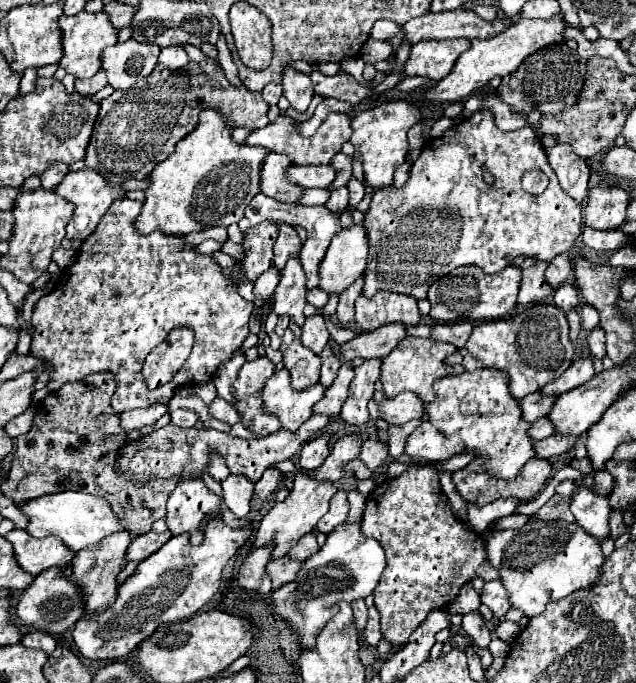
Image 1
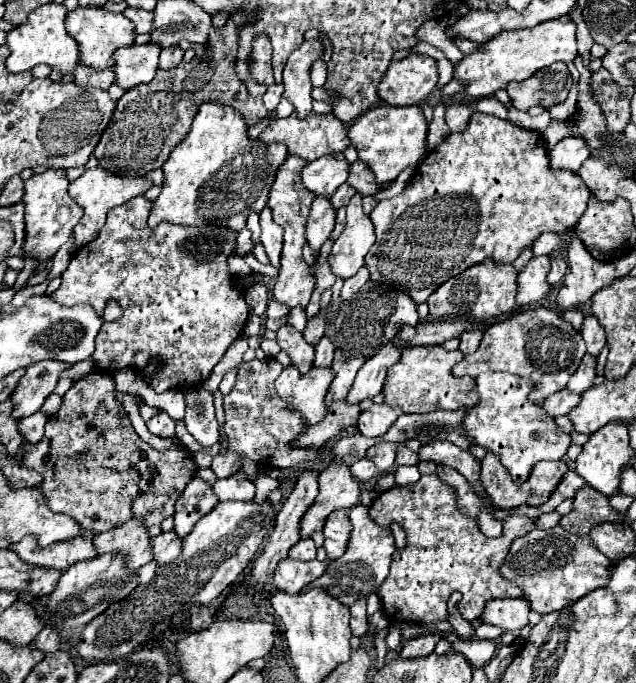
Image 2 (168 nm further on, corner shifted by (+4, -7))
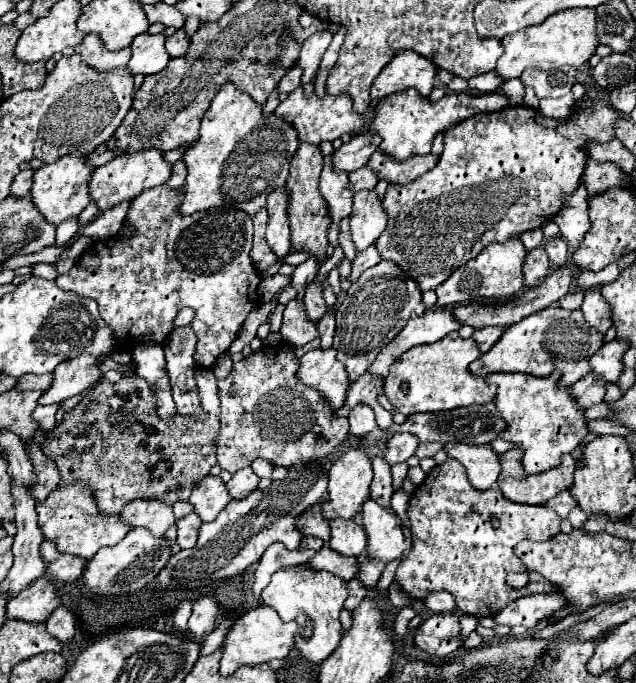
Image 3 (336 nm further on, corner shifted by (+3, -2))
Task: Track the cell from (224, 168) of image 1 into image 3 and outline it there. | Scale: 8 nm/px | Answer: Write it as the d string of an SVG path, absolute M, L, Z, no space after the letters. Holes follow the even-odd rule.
M227 82L225 86L221 86L221 90L211 102L211 108L201 120L199 140L193 142L183 156L189 174L183 184L185 198L181 204L181 214L193 214L199 210L209 210L215 206L229 204L233 208L245 210L249 216L255 216L255 212L265 206L267 194L271 190L285 186L287 174L289 174L289 162L295 156L297 148L299 148L299 140L297 140L295 128L291 128L281 118L275 118L275 114L265 116L261 104L257 104L249 94L239 92L233 82Z

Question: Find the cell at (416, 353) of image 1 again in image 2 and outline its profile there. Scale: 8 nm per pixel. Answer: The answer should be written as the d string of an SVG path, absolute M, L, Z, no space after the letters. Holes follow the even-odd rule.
M440 345L428 347L410 347L402 351L402 357L394 367L390 367L384 381L384 403L402 407L404 413L430 413L436 409L464 409L478 401L474 387L474 379L462 377L456 379L452 375L452 365L462 359L460 351L446 351Z

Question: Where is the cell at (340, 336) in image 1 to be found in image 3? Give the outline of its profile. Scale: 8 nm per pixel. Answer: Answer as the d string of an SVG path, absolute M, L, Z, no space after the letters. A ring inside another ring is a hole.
M325 156L325 168L321 174L321 194L329 206L329 216L333 222L351 214L351 198L353 192L347 190L347 172L337 172L331 166L331 156Z

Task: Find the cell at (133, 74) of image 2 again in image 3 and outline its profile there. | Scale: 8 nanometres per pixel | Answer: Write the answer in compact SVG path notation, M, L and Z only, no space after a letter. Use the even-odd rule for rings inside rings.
M149 32L137 34L133 38L131 44L133 56L127 64L131 74L149 76L149 74L157 74L167 66L171 56L165 50L165 38L167 38L165 34L149 34Z

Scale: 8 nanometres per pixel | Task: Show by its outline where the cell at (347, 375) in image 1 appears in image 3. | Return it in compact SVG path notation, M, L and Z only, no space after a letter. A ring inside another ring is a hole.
M379 262L377 266L369 268L359 276L357 282L341 298L335 316L337 316L337 330L333 338L333 348L337 350L337 358L347 366L349 380L355 382L365 370L369 370L371 362L377 354L403 330L407 320L413 314L423 314L425 306L421 300L421 290L415 280L407 278L399 266L393 262Z

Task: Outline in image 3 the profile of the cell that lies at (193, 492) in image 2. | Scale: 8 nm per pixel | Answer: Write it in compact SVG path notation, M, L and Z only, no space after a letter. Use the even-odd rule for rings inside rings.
M205 476L195 488L189 502L195 506L195 512L203 522L211 522L219 512L229 504L231 496L225 488L225 482L219 476Z

